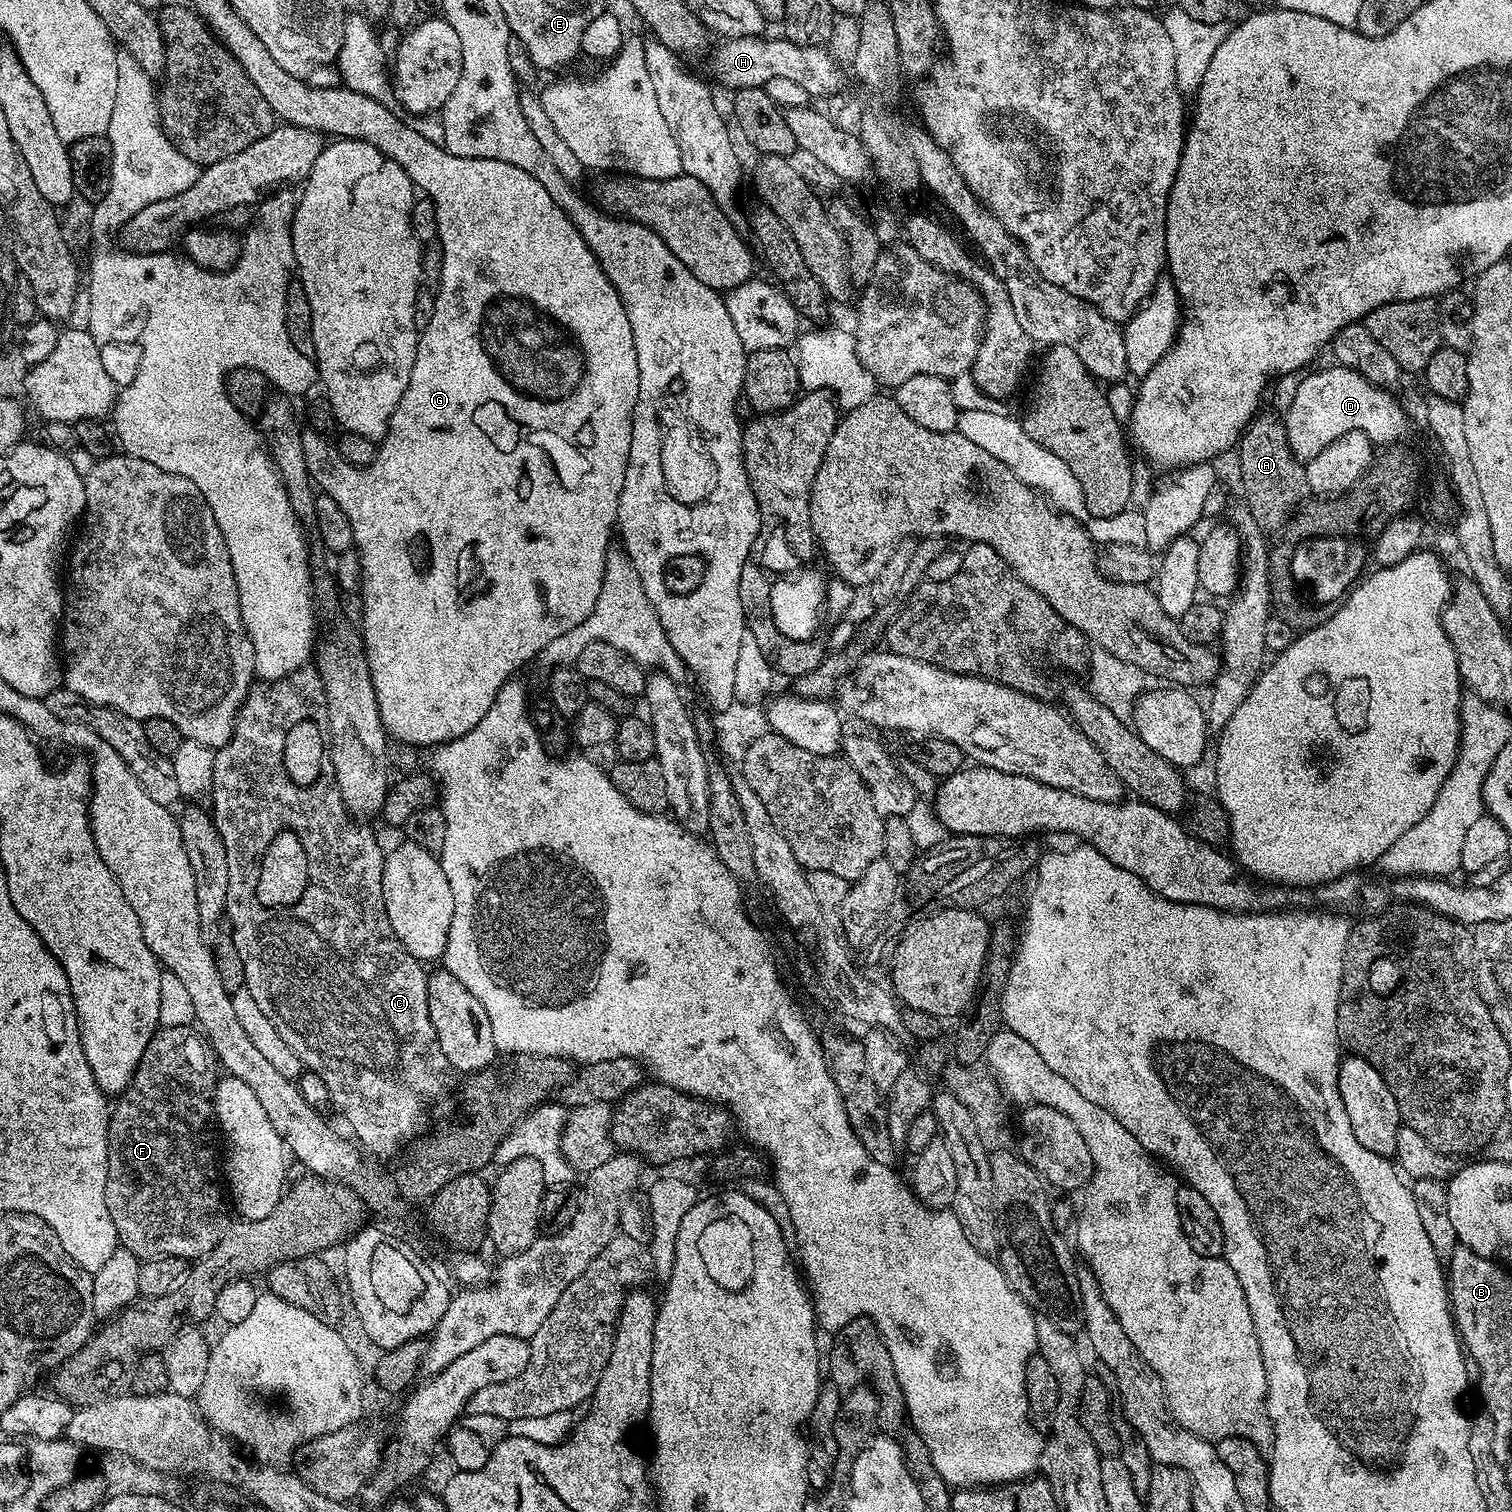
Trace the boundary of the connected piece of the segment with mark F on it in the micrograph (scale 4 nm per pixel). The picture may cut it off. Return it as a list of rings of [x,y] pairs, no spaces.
[[[157,1027],[146,1050],[142,1050],[134,1078],[126,1090],[119,1093],[117,1100],[120,1101],[117,1104],[115,1101],[111,1109],[108,1117],[106,1210],[110,1210],[110,1222],[114,1222],[117,1241],[141,1261],[153,1260],[155,1256],[173,1256],[195,1262],[218,1246],[229,1226],[222,1168],[216,1165],[216,1148],[212,1145],[214,1117],[211,1099],[217,1079],[216,1053],[195,1027]]]

